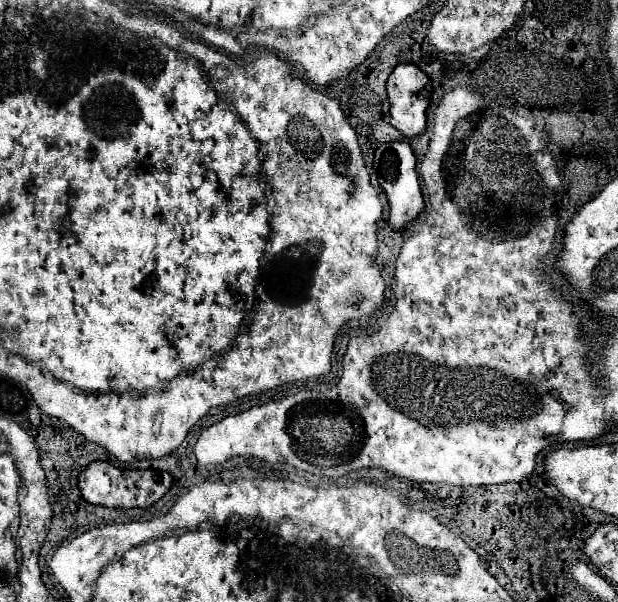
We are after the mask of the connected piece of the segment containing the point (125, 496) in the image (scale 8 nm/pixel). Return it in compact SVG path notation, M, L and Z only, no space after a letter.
M93 462L79 478L79 488L85 500L107 508L149 508L171 488L173 476L159 470L129 470L123 472L109 462Z

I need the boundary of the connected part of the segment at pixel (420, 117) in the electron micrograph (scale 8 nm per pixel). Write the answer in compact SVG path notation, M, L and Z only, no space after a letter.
M399 64L395 66L395 70L391 72L389 80L387 80L387 96L389 96L389 122L407 138L419 136L425 132L425 124L427 124L427 106L431 100L431 80L425 72L421 72L415 64Z

